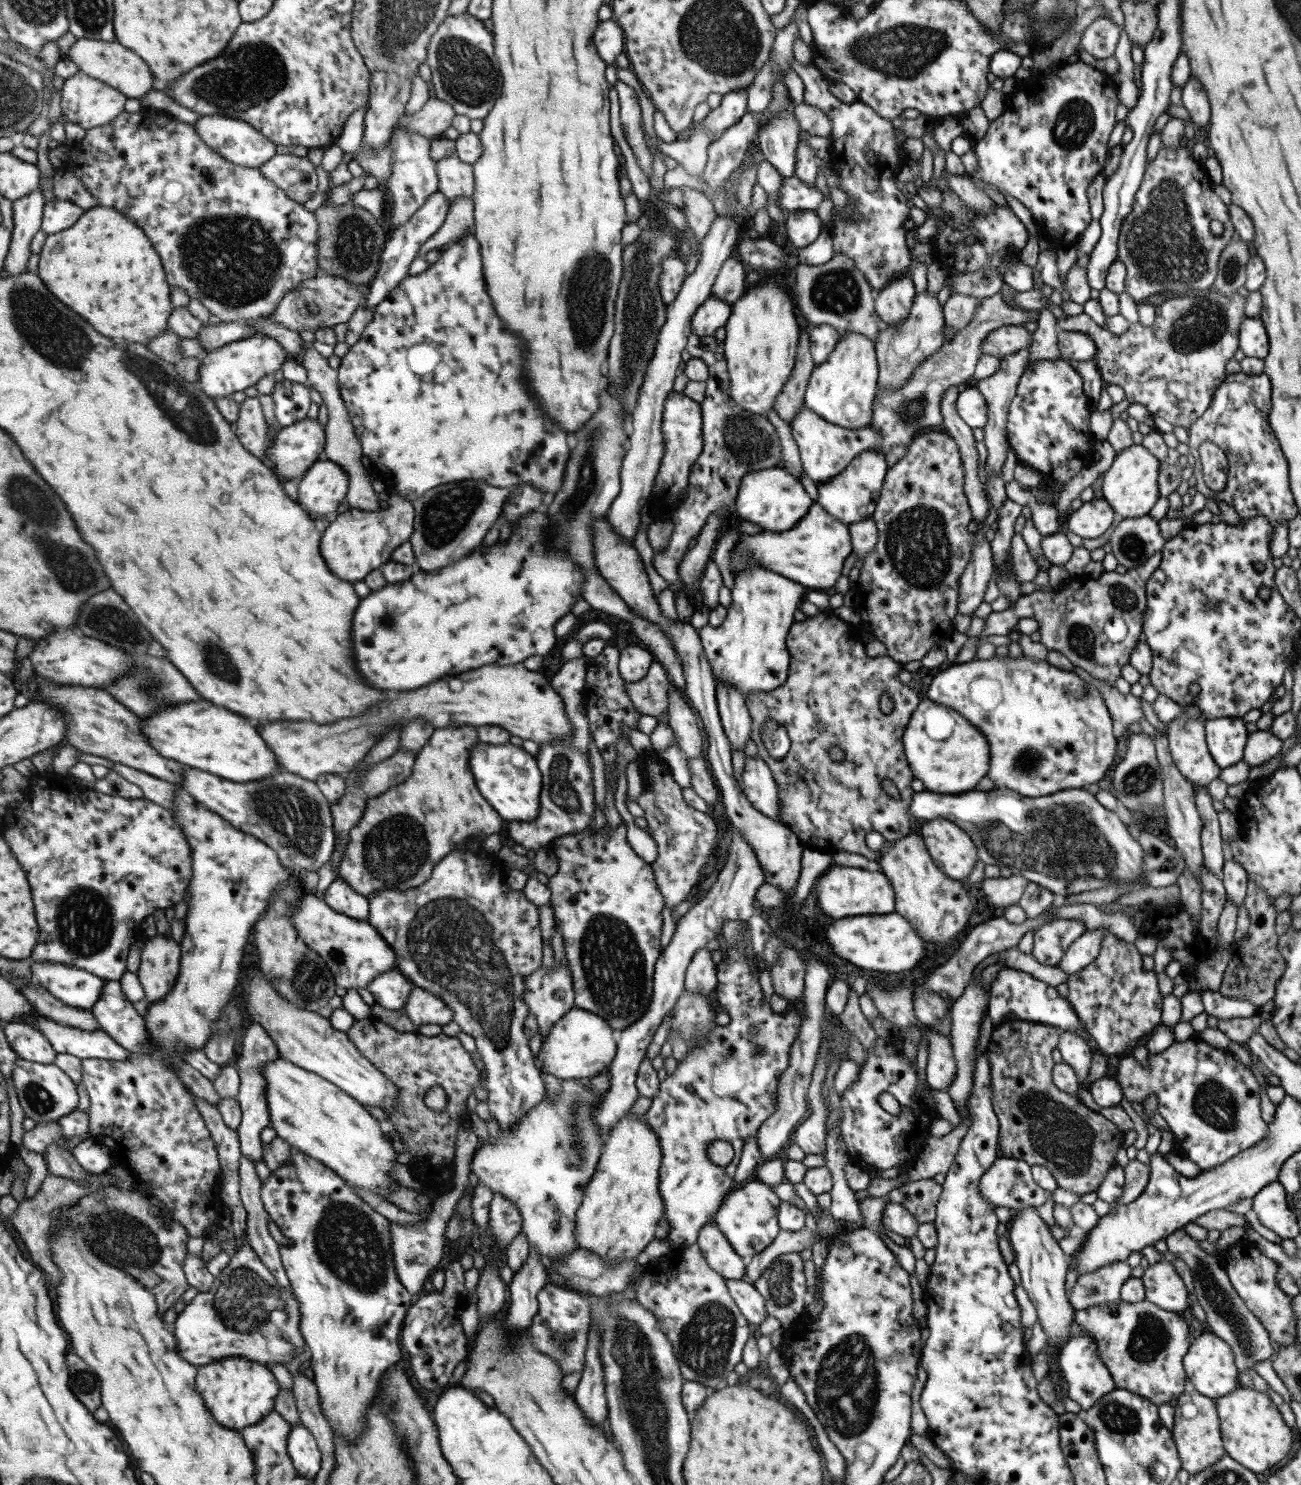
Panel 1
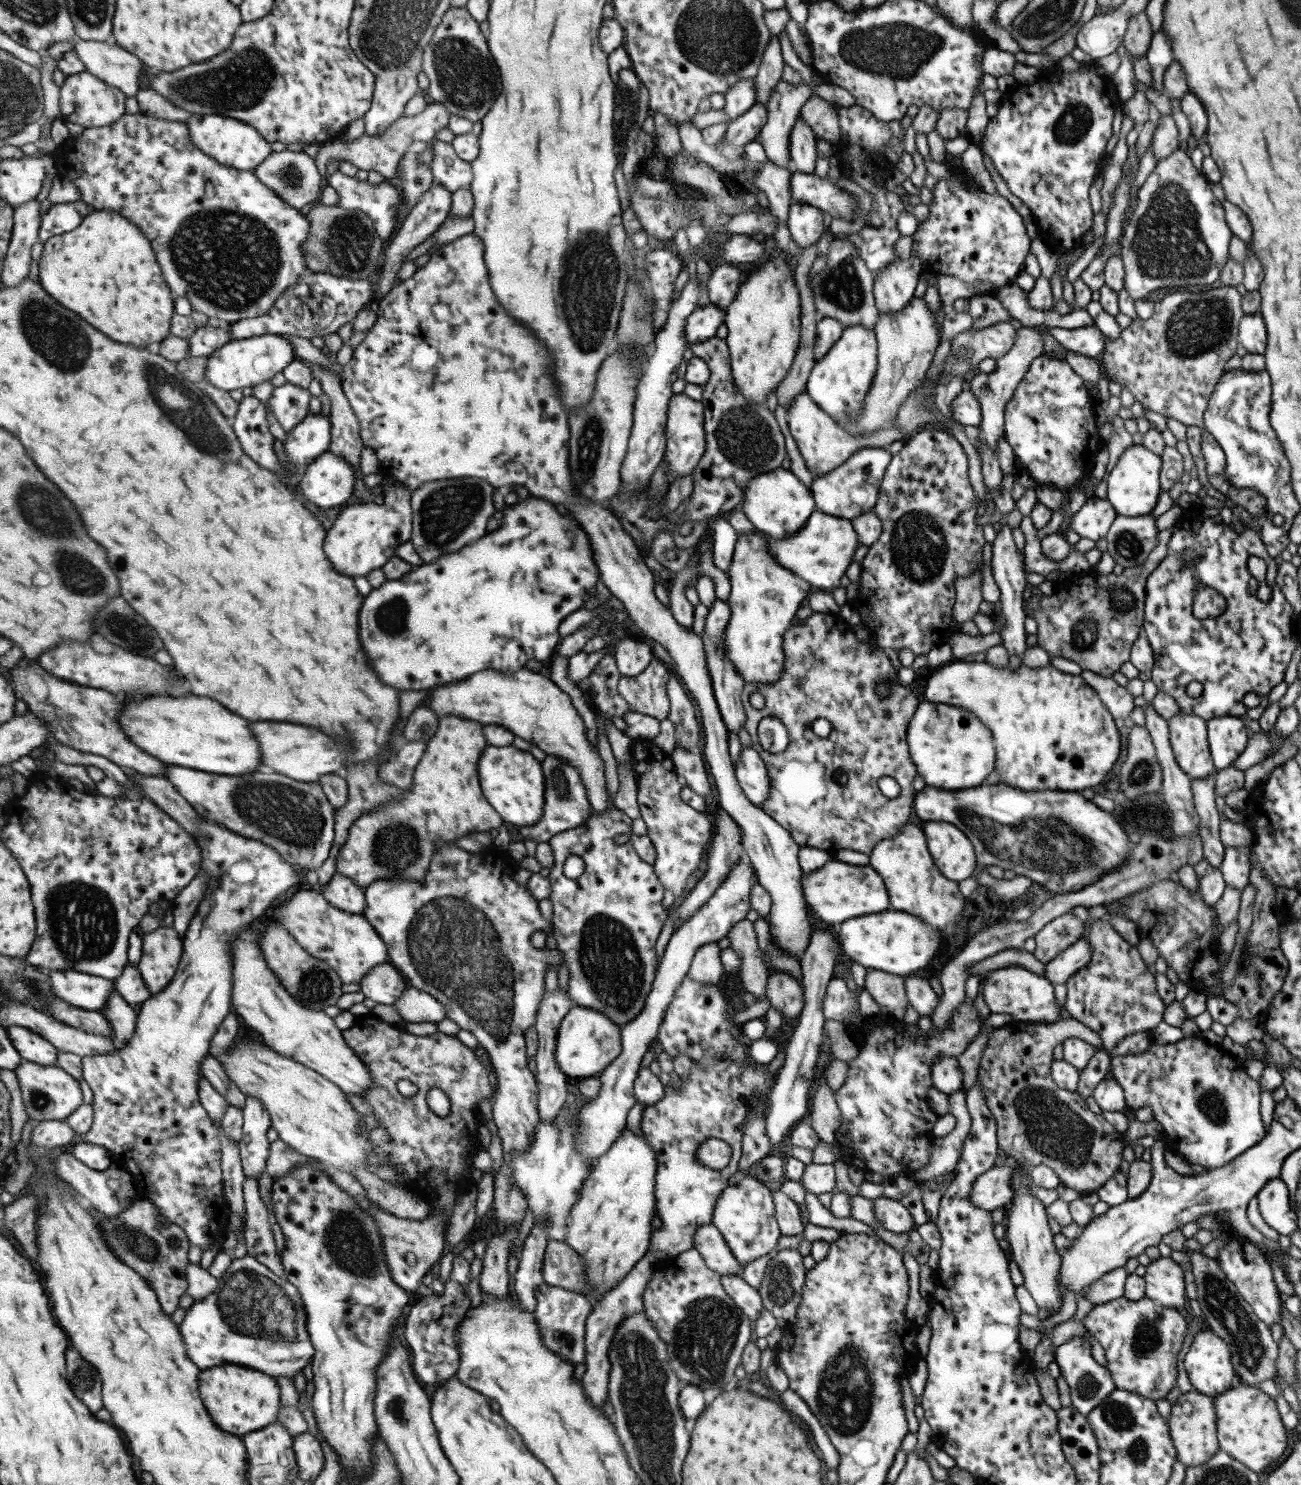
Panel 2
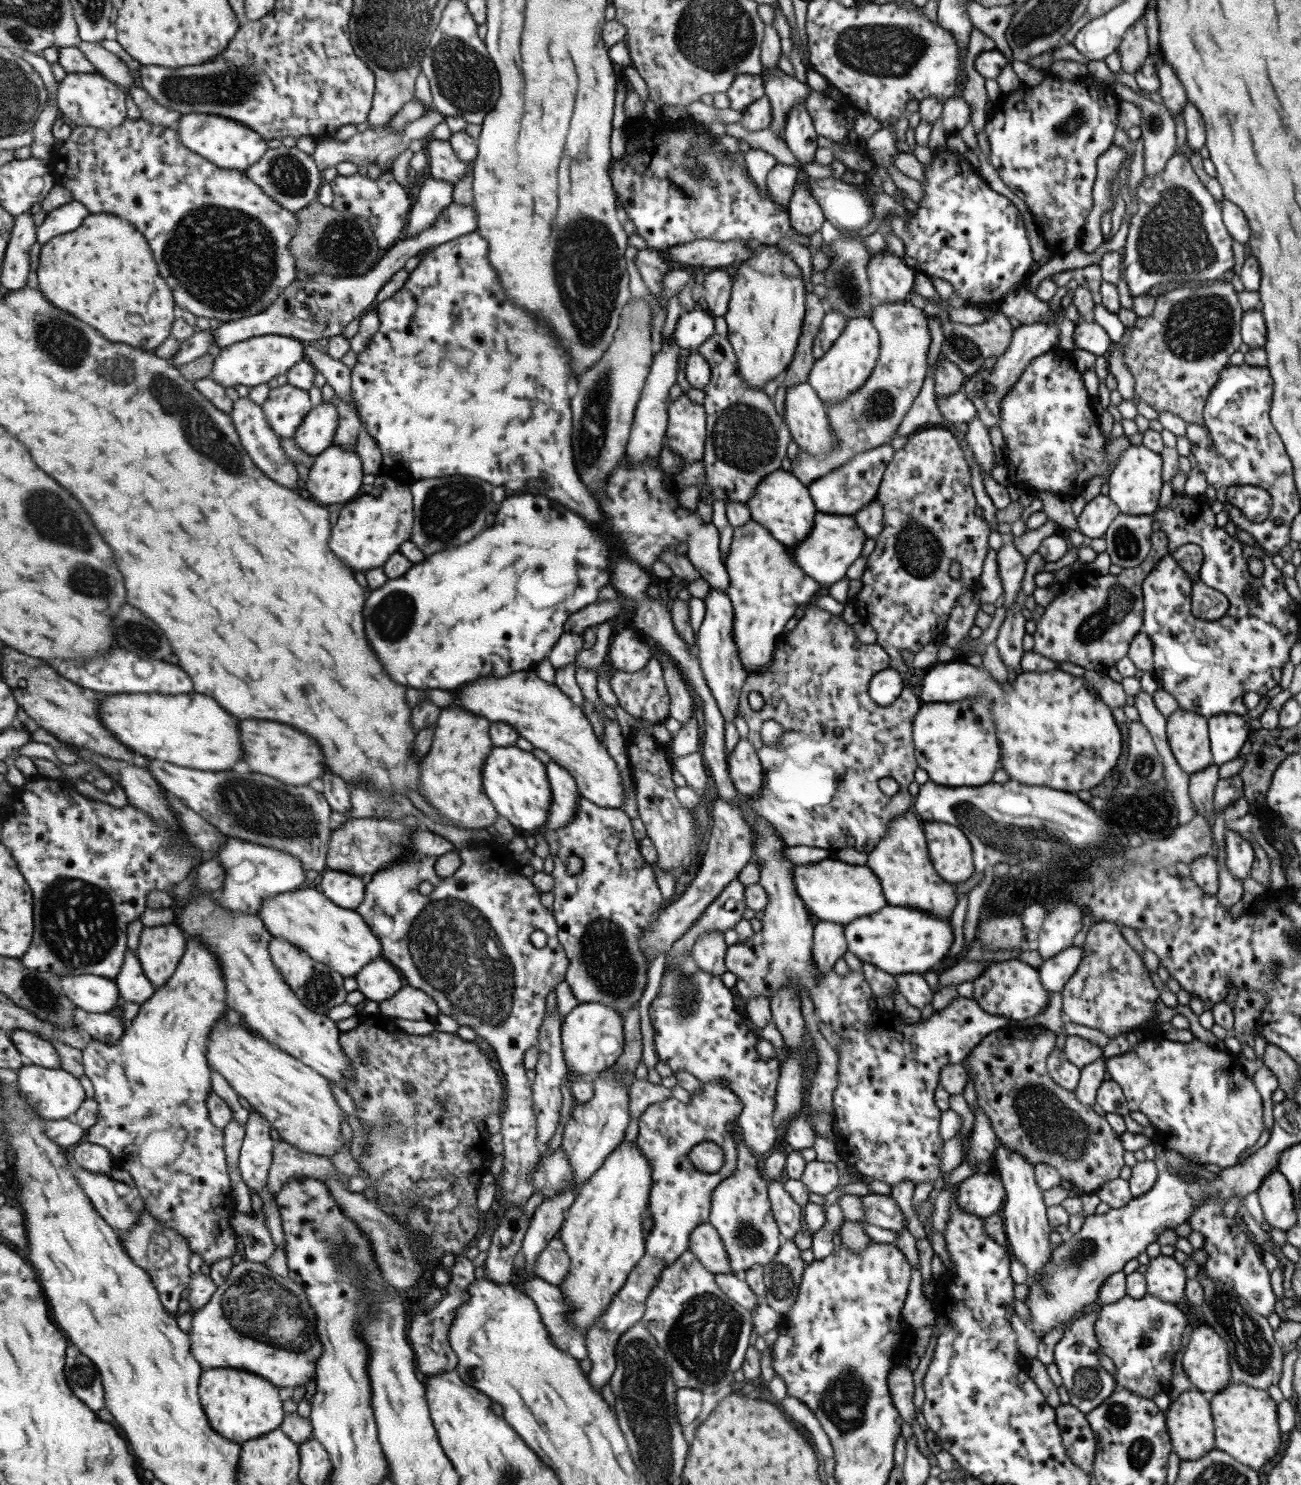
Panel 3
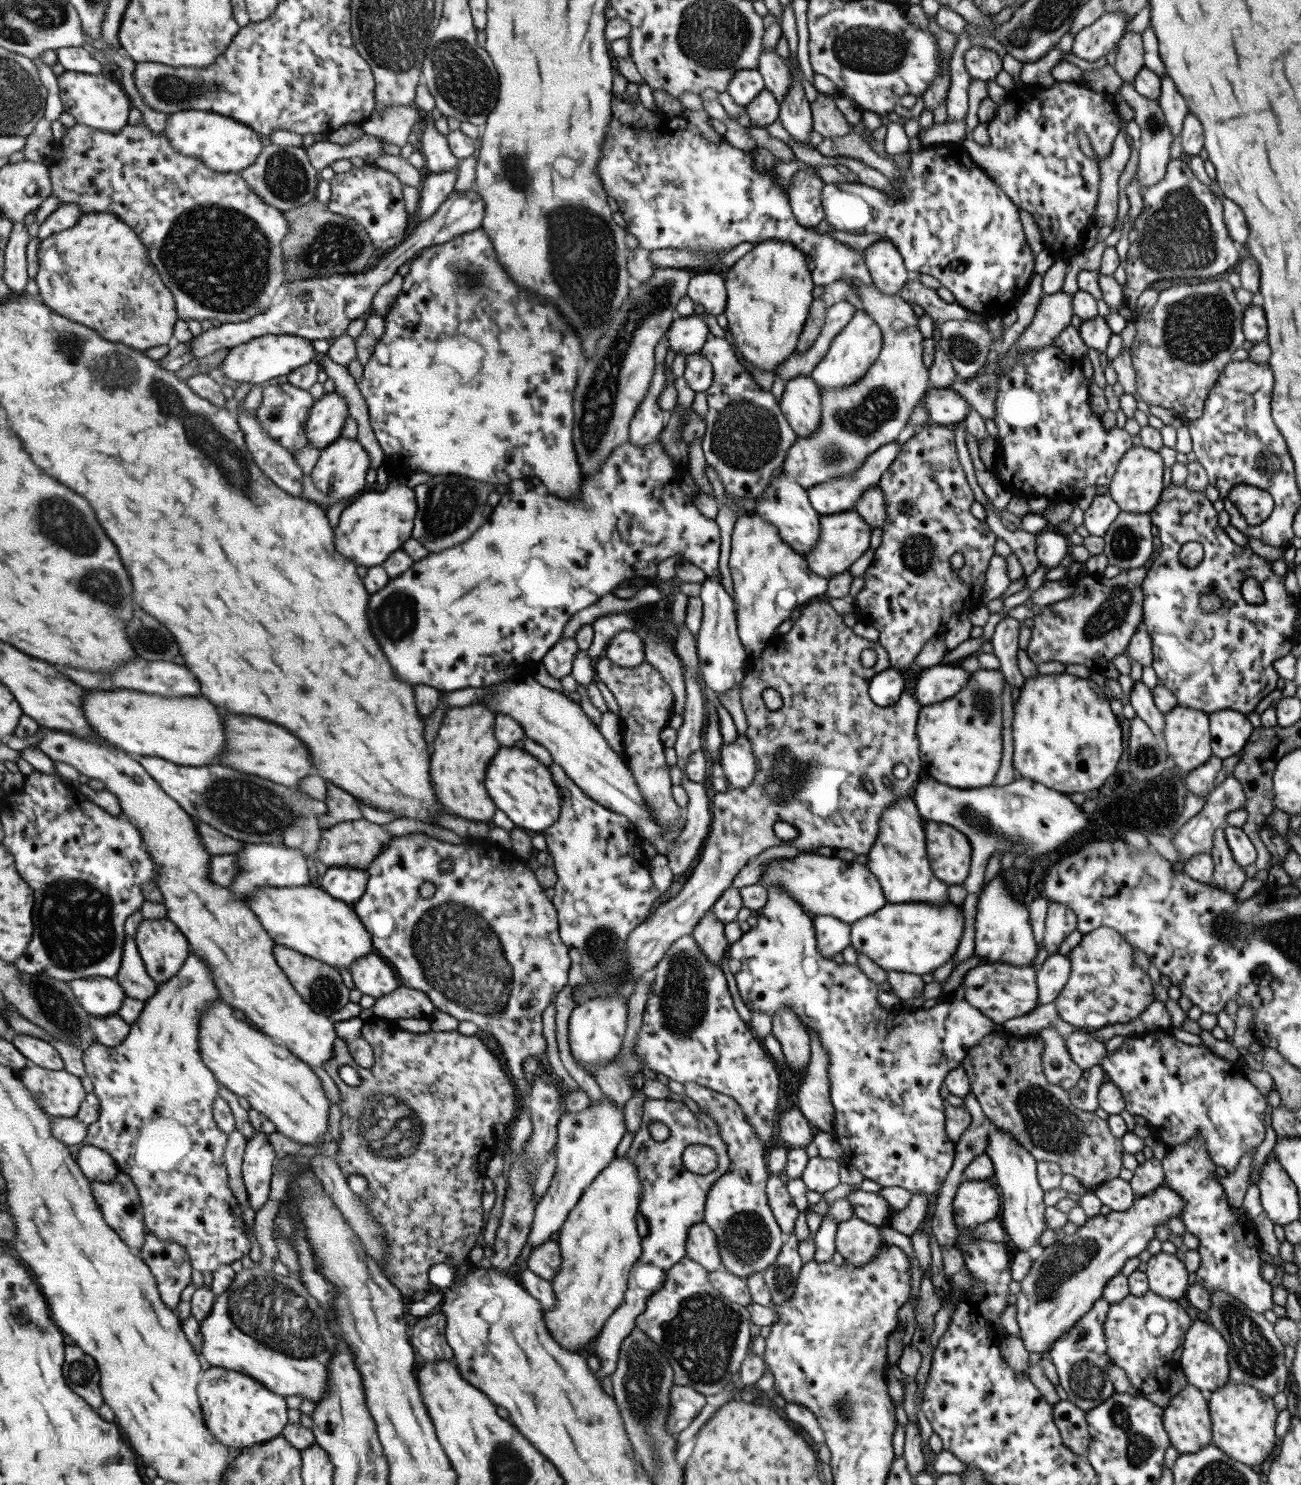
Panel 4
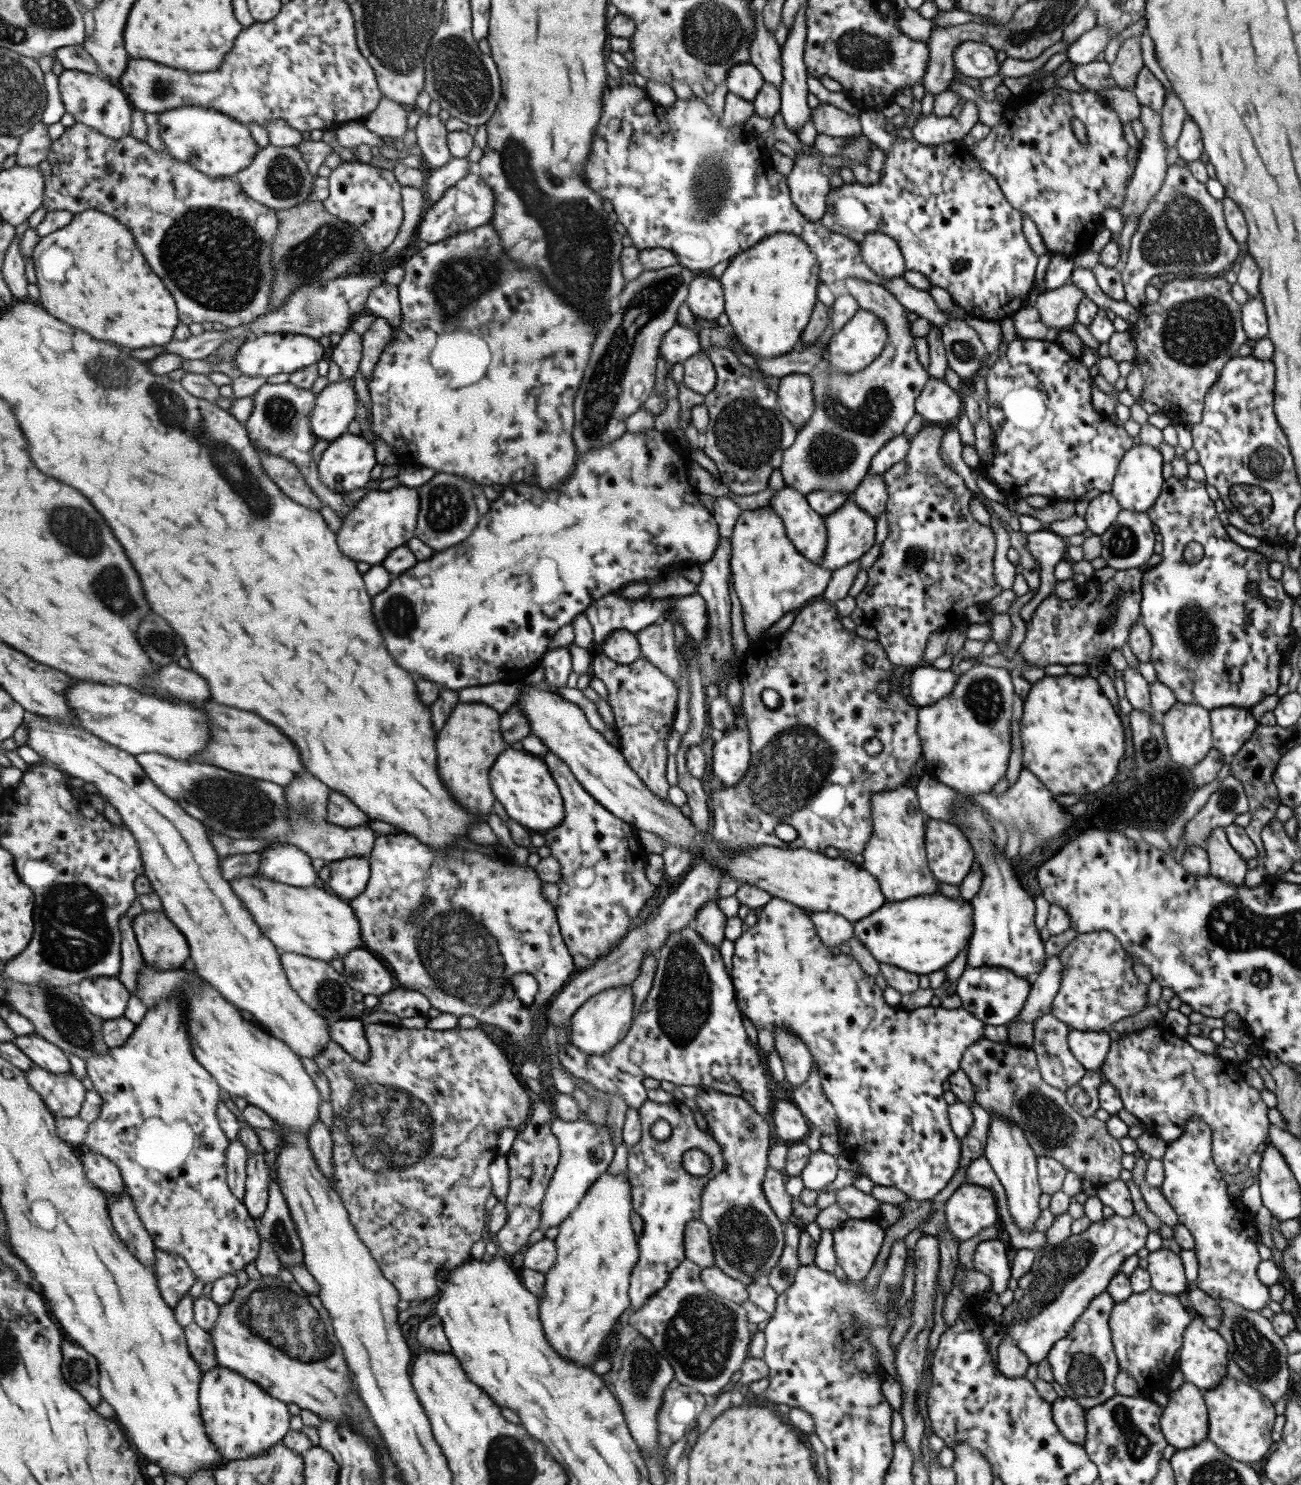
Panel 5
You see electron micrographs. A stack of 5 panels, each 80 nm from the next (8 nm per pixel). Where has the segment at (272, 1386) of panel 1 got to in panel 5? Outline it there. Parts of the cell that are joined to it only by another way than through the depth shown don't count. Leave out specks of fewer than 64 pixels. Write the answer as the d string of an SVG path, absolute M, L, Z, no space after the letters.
M217 1365L204 1374L200 1388L202 1419L226 1462L247 1460L267 1454L284 1440L291 1430L292 1415L287 1402L275 1398L246 1375Z

